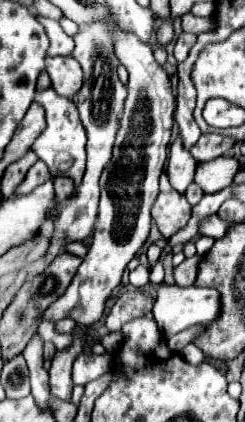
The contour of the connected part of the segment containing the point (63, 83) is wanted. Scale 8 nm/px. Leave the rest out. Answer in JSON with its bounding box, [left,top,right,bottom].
[46,56,82,98]

